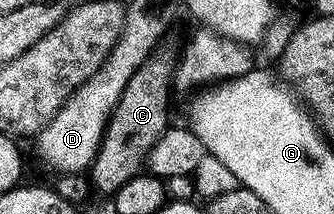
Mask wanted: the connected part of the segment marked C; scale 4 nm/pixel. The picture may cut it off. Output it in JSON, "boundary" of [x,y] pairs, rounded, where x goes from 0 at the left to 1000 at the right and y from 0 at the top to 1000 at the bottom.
{"boundary":[[[482,252],[449,257],[446,280],[398,346],[326,556],[326,589],[302,650],[302,692],[290,701],[272,785],[275,869],[293,897],[347,902],[368,864],[380,864],[380,846],[392,846],[392,827],[425,813],[446,757],[446,720],[512,589],[506,402],[515,411],[524,388],[530,276]]]}

